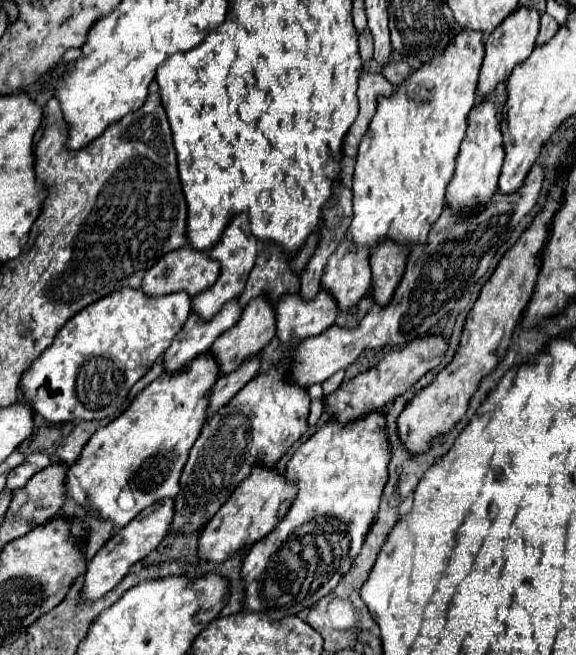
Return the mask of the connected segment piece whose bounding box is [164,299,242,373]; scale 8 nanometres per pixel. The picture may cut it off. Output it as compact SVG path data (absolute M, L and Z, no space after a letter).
M232 299L224 303L224 307L208 321L198 317L194 311L190 313L186 325L178 333L178 337L172 341L170 349L164 353L166 371L174 373L182 367L186 367L196 355L206 353L210 345L230 327L236 325L236 321L242 315L242 307L238 299Z

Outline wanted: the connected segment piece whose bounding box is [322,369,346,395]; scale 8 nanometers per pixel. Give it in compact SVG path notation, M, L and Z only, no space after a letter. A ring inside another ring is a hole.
M340 369L340 371L336 371L332 377L328 377L328 379L322 383L324 395L330 395L336 387L340 387L340 383L342 383L342 379L344 379L344 373L346 373L346 369Z

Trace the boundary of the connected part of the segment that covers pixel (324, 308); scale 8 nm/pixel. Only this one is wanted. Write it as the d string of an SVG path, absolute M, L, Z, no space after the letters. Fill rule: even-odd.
M320 289L318 295L310 301L304 301L300 293L278 297L276 301L278 339L284 345L288 345L290 341L320 335L324 329L334 325L336 315L338 305L326 289Z

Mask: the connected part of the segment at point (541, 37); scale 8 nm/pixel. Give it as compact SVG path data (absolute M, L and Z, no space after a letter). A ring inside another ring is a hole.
M544 13L544 15L542 15L542 21L540 21L540 33L538 33L536 43L546 43L550 37L554 37L556 31L558 31L556 19L550 17L548 13Z

